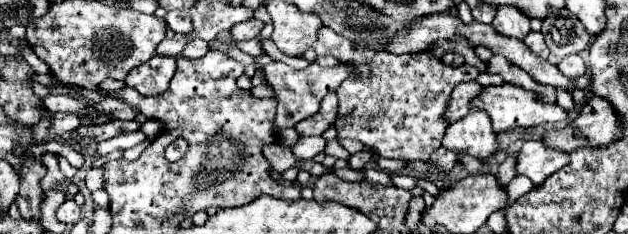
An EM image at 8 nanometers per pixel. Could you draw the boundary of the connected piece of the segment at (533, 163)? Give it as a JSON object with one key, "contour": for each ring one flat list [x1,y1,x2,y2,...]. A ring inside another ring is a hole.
{"contour":[[526,141,516,155,516,175,524,175,538,189,552,173,566,165,568,155,542,147,542,141]]}

